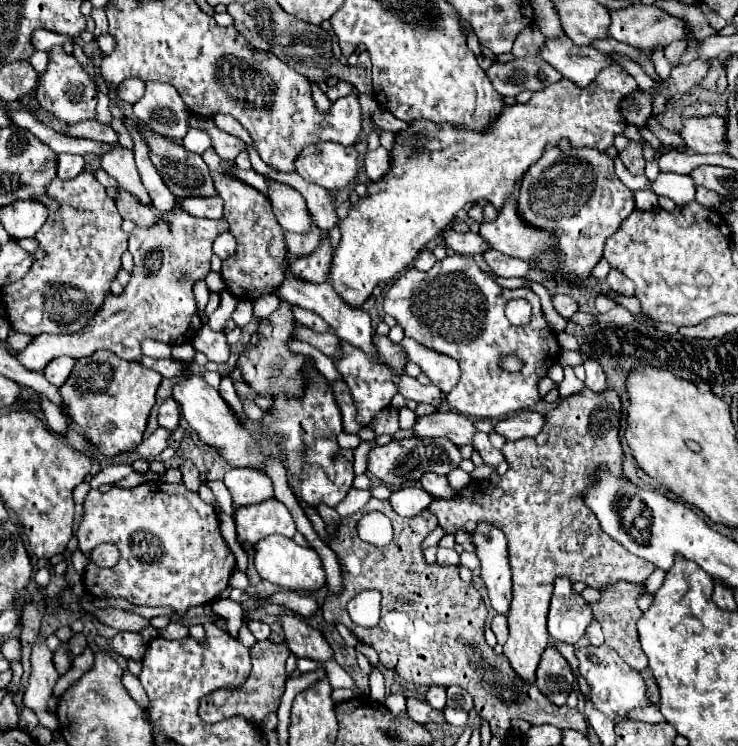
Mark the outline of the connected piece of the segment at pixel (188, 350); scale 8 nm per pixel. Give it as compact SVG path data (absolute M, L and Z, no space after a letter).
M184 342L184 344L176 344L172 346L172 358L174 360L188 360L194 356L194 348L190 342Z

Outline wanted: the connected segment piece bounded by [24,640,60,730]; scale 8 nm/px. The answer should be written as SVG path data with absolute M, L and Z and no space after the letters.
M36 640L32 648L32 674L30 684L24 692L24 706L34 710L40 724L50 730L58 728L58 720L48 712L48 700L58 678L60 676L54 668L52 652L46 648L44 640Z

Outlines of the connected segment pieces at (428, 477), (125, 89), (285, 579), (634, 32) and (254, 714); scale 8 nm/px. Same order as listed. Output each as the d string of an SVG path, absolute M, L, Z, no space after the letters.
M426 472L420 482L422 482L422 488L426 492L430 492L430 494L442 498L442 500L448 500L456 494L454 488L448 484L448 478L440 476L440 474L434 474L434 472Z
M128 78L118 86L118 98L128 104L136 104L144 96L144 86L146 86L144 80Z
M274 534L270 538L264 538L254 546L254 552L256 552L254 562L256 562L258 574L264 580L268 580L280 588L294 590L294 592L298 592L298 590L316 592L326 584L326 572L324 572L324 566L322 566L318 552L314 552L312 548L302 548L286 536Z
M634 4L624 10L612 10L612 24L610 24L610 36L618 42L630 44L640 50L654 50L656 46L666 48L668 44L676 40L686 40L686 24L680 18L670 16L658 6L646 6L646 4Z
M262 640L250 648L250 656L252 656L252 672L240 684L240 688L214 690L212 694L208 694L200 700L202 718L212 720L212 722L220 722L220 720L230 718L230 716L244 716L248 722L258 724L260 718L278 710L280 698L284 694L284 684L286 684L286 668L284 666L286 666L286 660L290 656L288 644L286 642L274 644L270 640Z

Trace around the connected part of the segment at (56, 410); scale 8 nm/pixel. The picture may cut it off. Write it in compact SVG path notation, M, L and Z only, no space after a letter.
M39 395L40 407L42 409L46 423L51 430L57 434L62 434L66 427L67 421L62 414L62 408L48 400L45 396Z

